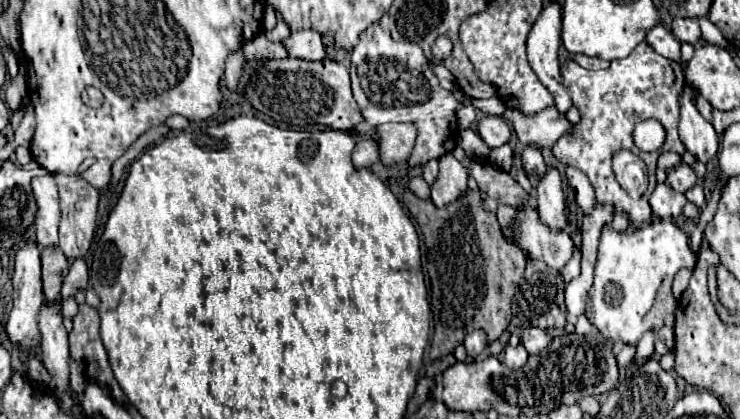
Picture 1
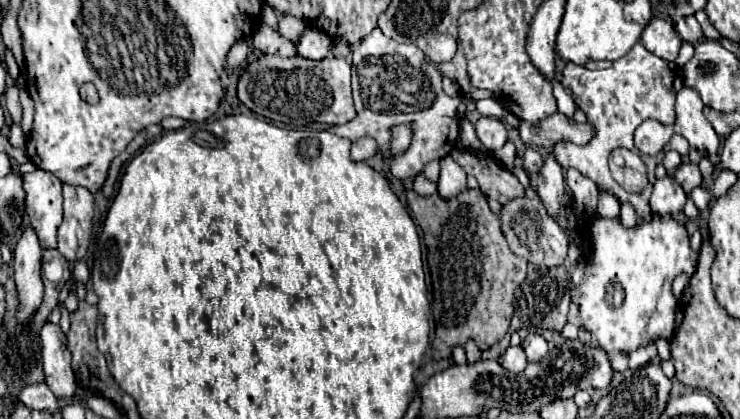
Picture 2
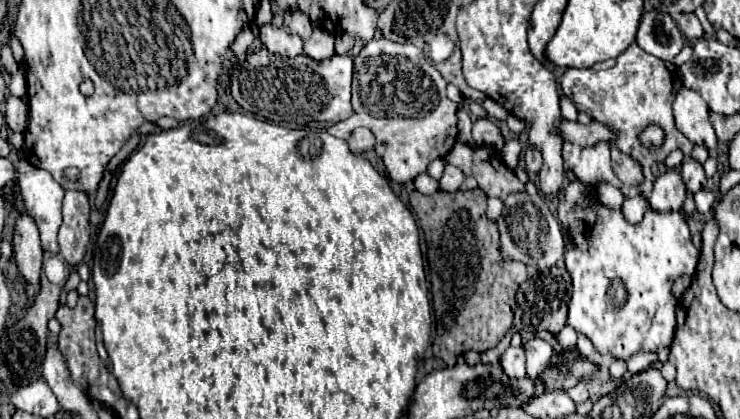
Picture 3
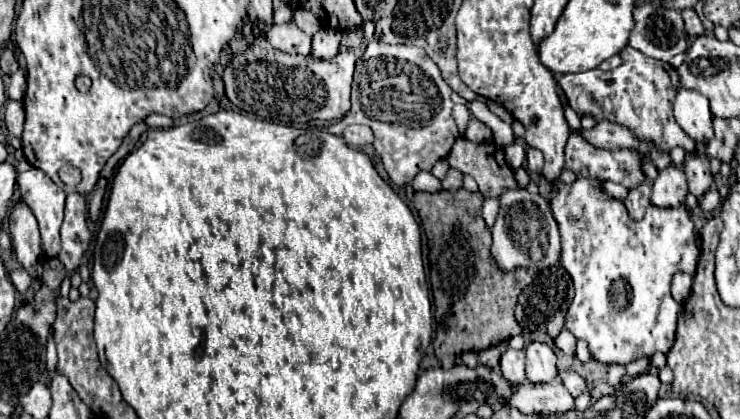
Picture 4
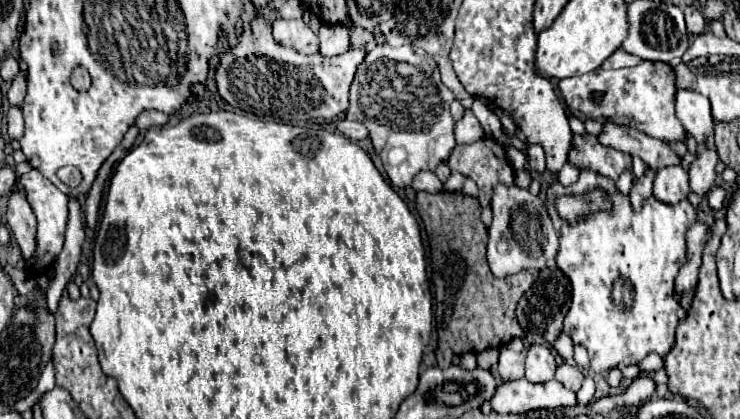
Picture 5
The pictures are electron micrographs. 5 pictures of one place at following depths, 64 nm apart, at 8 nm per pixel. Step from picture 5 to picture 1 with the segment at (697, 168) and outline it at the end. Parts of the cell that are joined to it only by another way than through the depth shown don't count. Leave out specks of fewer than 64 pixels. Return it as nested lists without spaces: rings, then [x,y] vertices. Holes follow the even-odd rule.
[[[680,164],[680,166],[676,166],[674,170],[668,172],[666,182],[670,186],[674,186],[674,190],[678,190],[678,192],[686,192],[692,186],[698,184],[698,176],[696,176],[696,172],[688,164]]]

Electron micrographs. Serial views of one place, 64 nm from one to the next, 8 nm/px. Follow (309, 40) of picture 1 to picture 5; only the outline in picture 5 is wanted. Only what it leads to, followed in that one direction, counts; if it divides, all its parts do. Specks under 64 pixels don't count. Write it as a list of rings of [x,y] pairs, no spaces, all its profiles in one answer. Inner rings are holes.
[[[324,24],[318,32],[320,54],[336,56],[350,50],[350,28],[344,24]]]

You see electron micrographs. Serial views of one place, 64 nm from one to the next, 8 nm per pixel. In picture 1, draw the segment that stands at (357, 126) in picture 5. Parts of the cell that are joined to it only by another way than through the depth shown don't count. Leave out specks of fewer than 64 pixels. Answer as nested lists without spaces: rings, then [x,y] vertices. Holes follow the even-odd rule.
[[[374,140],[356,142],[352,150],[352,162],[356,168],[366,168],[378,160],[378,144]]]

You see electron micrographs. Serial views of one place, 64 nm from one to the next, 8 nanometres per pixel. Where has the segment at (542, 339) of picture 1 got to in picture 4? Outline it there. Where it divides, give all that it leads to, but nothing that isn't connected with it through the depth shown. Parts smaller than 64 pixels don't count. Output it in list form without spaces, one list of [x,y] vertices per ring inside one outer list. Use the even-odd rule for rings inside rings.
[[[542,342],[526,346],[526,378],[530,382],[550,382],[556,378],[556,354]]]

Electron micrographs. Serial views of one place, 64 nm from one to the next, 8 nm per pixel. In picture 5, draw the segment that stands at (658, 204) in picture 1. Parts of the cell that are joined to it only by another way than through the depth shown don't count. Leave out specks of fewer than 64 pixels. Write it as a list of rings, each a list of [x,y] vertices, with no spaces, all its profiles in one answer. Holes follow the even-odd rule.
[[[668,166],[656,172],[654,196],[666,204],[678,204],[690,194],[688,172],[682,166]]]

